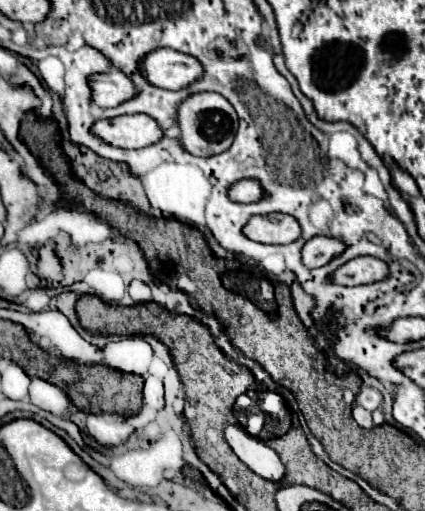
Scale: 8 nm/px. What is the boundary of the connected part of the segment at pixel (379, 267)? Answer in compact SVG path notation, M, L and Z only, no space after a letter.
M356 257L332 273L332 281L338 285L366 285L378 283L390 275L386 263L374 257Z

